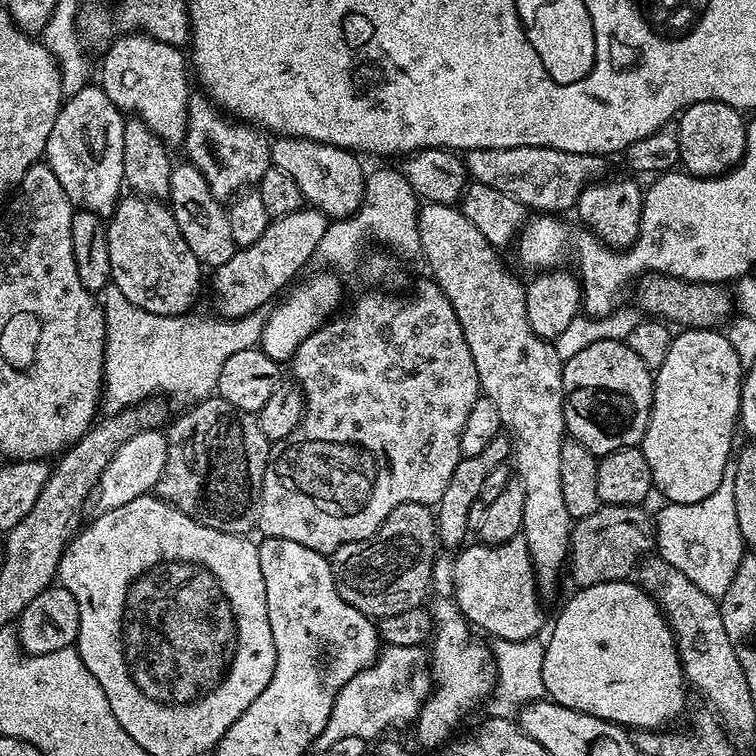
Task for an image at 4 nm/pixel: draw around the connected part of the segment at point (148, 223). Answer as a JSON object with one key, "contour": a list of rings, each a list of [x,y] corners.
{"contour":[[[128,194],[107,221],[111,284],[118,286],[134,306],[150,314],[183,316],[200,292],[202,266],[186,246],[171,207],[146,196]]]}

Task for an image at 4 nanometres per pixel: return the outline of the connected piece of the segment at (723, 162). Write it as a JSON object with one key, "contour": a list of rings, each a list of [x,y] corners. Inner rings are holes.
{"contour":[[[698,102],[681,112],[680,164],[689,176],[721,176],[740,164],[748,141],[748,125],[741,109],[726,106],[726,102]]]}

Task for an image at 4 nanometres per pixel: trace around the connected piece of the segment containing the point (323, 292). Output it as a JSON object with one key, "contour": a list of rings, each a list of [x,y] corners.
{"contour":[[[334,272],[325,273],[312,277],[300,286],[295,285],[265,317],[258,346],[270,359],[277,362],[289,361],[301,342],[316,332],[338,310],[336,308],[342,298],[342,284],[337,277],[339,275]]]}

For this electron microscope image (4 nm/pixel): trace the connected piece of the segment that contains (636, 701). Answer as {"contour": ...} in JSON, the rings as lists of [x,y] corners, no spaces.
{"contour":[[[631,579],[615,580],[614,582],[602,582],[598,586],[590,586],[573,591],[573,596],[564,604],[564,609],[556,616],[556,625],[552,628],[552,637],[544,644],[544,657],[542,658],[542,682],[547,699],[556,704],[566,706],[570,710],[578,710],[590,714],[594,718],[602,718],[611,723],[620,725],[625,730],[660,730],[671,720],[676,720],[684,712],[684,688],[686,681],[684,670],[680,665],[680,655],[676,649],[676,640],[672,636],[672,628],[668,625],[668,619],[656,605],[655,600],[640,587],[639,583]]]}

